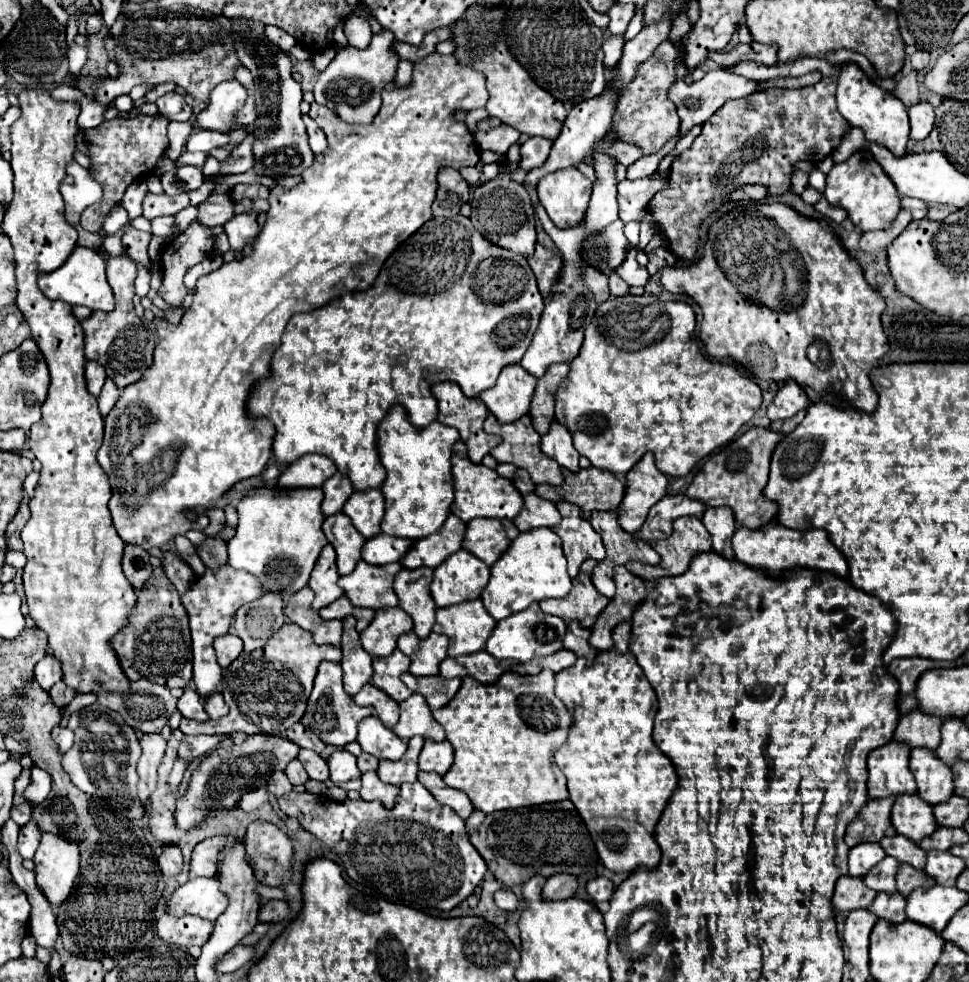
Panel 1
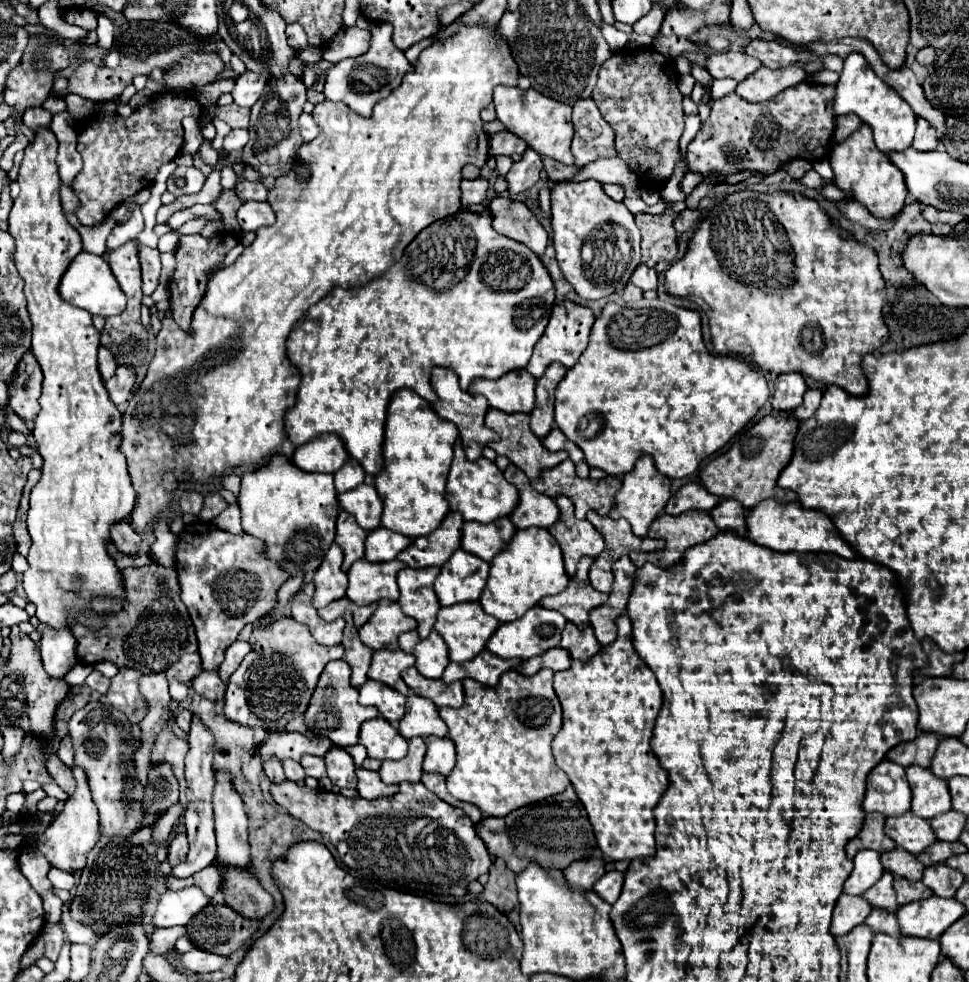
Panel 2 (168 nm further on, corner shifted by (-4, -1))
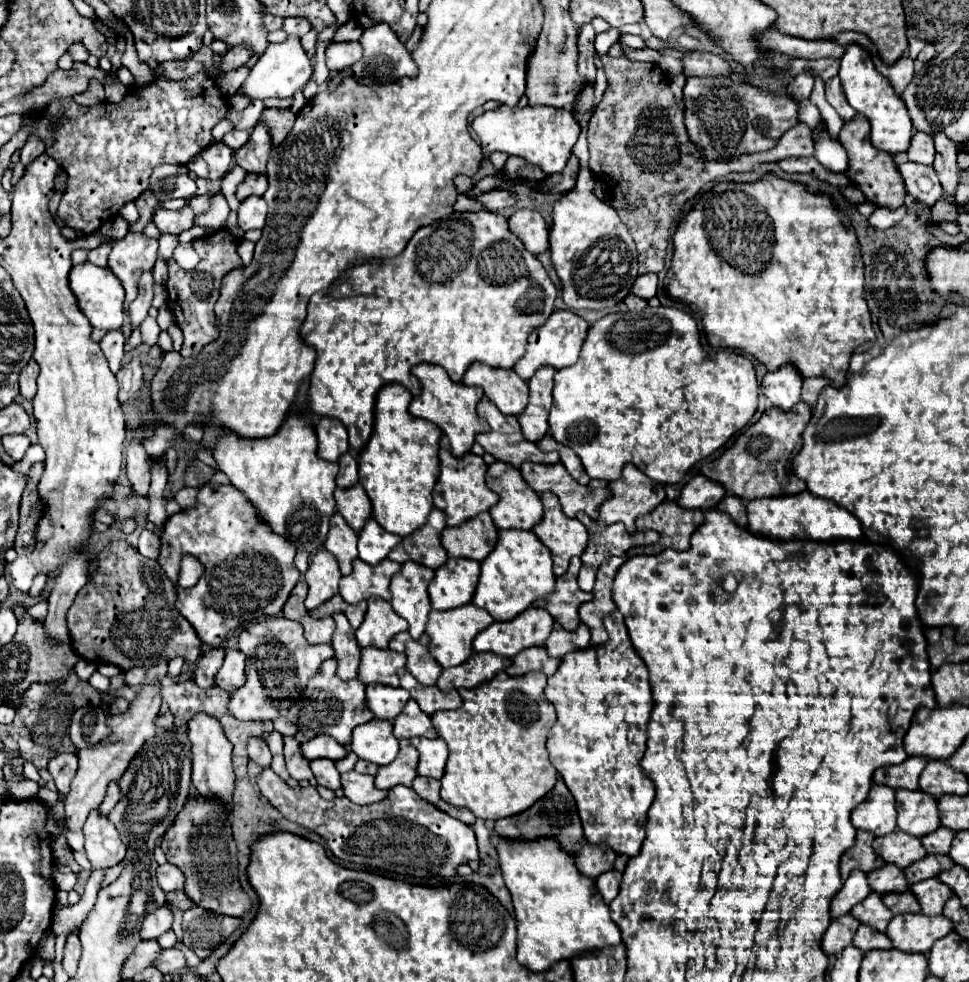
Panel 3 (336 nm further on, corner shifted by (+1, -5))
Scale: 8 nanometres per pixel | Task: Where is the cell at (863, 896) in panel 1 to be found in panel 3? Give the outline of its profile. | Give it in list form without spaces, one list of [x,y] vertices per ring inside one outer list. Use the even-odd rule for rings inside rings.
[[[844,914],[840,918],[834,918],[830,922],[826,934],[822,936],[822,950],[828,956],[830,954],[840,954],[842,948],[852,942],[852,936],[854,936],[858,926],[860,926],[860,922],[852,914]]]

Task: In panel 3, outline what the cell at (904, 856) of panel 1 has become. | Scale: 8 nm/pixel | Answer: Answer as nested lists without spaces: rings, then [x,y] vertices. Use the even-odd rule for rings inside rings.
[[[884,864],[868,874],[870,888],[878,894],[888,894],[888,892],[906,892],[910,888],[904,870],[898,868],[896,864]]]

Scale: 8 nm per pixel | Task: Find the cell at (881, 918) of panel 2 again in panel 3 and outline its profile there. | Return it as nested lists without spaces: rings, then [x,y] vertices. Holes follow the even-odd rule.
[[[860,924],[852,944],[862,952],[868,952],[872,948],[892,948],[892,940],[888,940],[884,932],[878,932],[876,928],[870,928],[866,924]]]

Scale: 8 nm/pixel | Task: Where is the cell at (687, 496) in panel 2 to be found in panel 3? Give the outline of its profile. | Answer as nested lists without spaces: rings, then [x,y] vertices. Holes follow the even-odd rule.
[[[698,474],[682,488],[680,498],[676,502],[684,510],[694,510],[694,508],[696,510],[712,510],[724,496],[726,496],[726,492],[720,488],[720,484]]]

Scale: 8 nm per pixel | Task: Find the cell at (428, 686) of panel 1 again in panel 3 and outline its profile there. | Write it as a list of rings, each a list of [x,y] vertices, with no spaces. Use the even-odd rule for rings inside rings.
[[[402,668],[398,676],[400,676],[400,686],[404,686],[410,692],[410,696],[418,702],[418,706],[426,714],[434,714],[438,710],[456,710],[462,706],[462,698],[458,690],[442,692],[436,686],[424,686],[406,668]]]

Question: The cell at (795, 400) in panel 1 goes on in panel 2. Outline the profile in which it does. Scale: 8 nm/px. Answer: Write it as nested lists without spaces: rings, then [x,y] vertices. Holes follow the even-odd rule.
[[[793,372],[779,374],[775,380],[771,406],[779,412],[791,412],[803,402],[805,392],[807,392],[807,384],[801,374],[793,374]]]

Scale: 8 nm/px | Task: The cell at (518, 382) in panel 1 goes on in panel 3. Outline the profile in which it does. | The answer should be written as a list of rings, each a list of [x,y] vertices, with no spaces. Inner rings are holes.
[[[472,364],[472,368],[464,374],[462,380],[466,386],[480,386],[490,402],[496,404],[496,408],[502,414],[522,414],[528,404],[528,384],[522,380],[514,370],[512,372],[496,372],[496,368],[488,368],[486,364]]]

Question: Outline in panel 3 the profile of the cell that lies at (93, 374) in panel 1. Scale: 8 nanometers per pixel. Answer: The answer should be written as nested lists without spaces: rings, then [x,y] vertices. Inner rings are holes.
[[[110,330],[106,336],[100,340],[100,348],[110,362],[110,370],[118,372],[122,364],[122,354],[124,354],[124,336],[120,330]]]

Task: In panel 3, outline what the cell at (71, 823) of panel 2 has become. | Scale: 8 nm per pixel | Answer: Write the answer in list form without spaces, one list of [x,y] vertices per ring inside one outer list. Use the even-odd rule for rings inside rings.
[[[144,686],[138,692],[138,698],[134,702],[130,702],[128,712],[108,718],[108,726],[112,728],[112,736],[104,744],[96,744],[96,748],[88,748],[88,750],[78,752],[78,758],[80,758],[78,772],[70,784],[68,796],[64,796],[64,804],[66,804],[64,824],[70,832],[82,830],[90,810],[94,810],[102,804],[102,800],[106,796],[106,786],[124,774],[124,770],[128,768],[128,764],[136,756],[136,752],[144,746],[146,740],[150,740],[156,734],[154,722],[156,722],[160,704],[162,704],[160,690],[154,686]]]

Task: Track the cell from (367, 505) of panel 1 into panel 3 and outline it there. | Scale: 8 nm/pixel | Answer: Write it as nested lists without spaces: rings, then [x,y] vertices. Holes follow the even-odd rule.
[[[354,484],[352,488],[336,488],[334,492],[336,508],[346,518],[346,522],[360,532],[366,524],[366,520],[372,516],[372,504],[360,484]]]

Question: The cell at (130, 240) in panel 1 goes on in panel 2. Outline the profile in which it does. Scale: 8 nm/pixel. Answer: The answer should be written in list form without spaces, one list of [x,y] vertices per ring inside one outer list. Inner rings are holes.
[[[141,244],[139,258],[141,258],[141,268],[143,268],[143,294],[151,296],[159,284],[159,272],[161,272],[159,250],[153,250]]]

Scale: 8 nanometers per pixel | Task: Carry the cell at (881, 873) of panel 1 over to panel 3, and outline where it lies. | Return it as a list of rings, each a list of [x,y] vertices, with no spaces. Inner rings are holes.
[[[870,892],[860,904],[856,904],[852,908],[852,916],[856,916],[862,924],[868,924],[868,926],[884,932],[894,914],[888,912],[888,908],[884,906],[882,896],[878,892]]]

